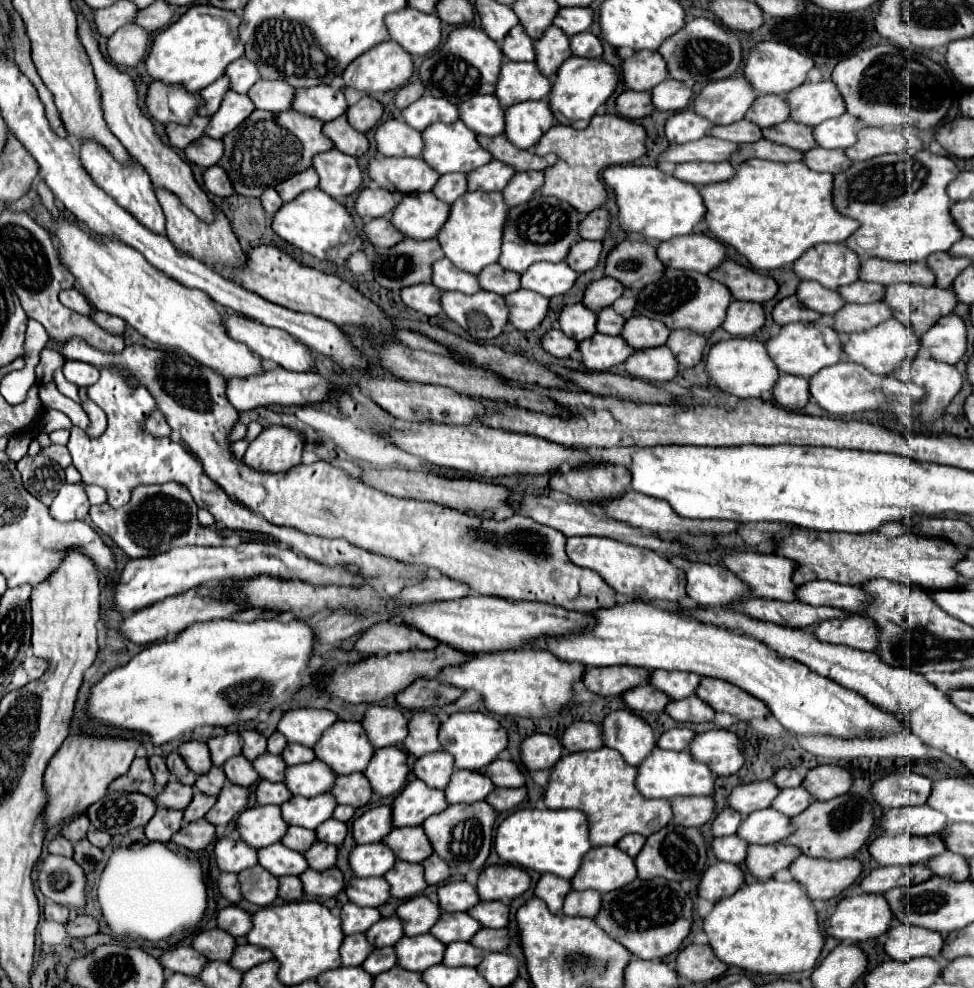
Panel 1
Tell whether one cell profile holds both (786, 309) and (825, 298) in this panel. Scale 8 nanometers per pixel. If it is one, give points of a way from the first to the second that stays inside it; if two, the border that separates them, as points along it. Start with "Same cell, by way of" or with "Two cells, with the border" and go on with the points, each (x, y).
Two cells, with the border (796, 294), (797, 298), (800, 299), (800, 301), (806, 307), (809, 307), (810, 309), (813, 309), (814, 311), (821, 313), (825, 318)

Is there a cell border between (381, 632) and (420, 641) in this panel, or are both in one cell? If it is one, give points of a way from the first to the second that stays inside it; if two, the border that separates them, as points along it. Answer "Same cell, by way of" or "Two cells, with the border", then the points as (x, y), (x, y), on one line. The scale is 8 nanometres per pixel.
Same cell, by way of (401, 637)

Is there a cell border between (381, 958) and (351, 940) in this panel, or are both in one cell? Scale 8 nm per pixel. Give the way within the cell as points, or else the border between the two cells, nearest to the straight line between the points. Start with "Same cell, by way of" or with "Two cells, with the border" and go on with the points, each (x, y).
Two cells, with the border (362, 966), (364, 964), (364, 961), (372, 954), (372, 951), (375, 951), (377, 948)

